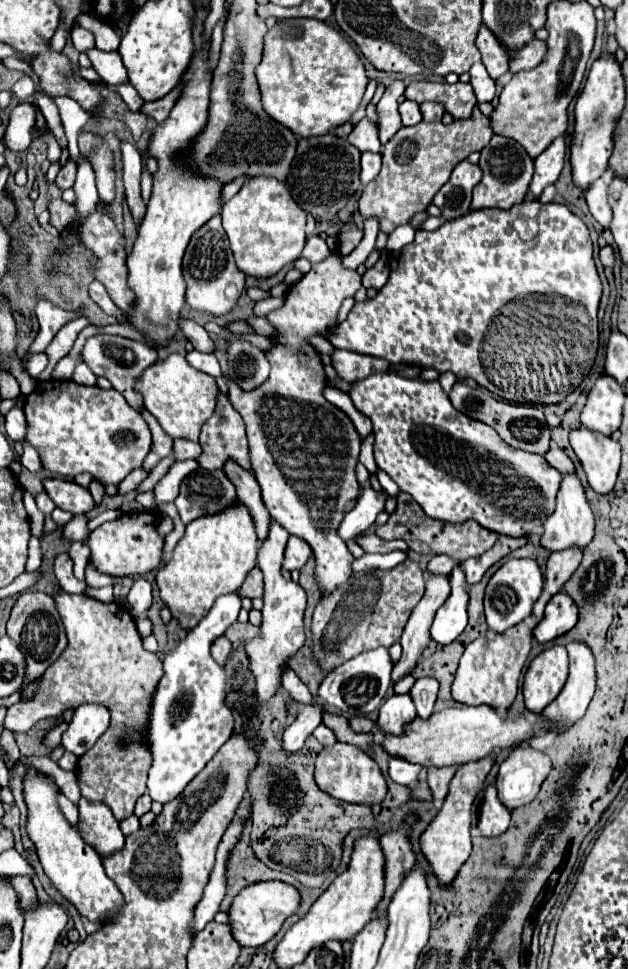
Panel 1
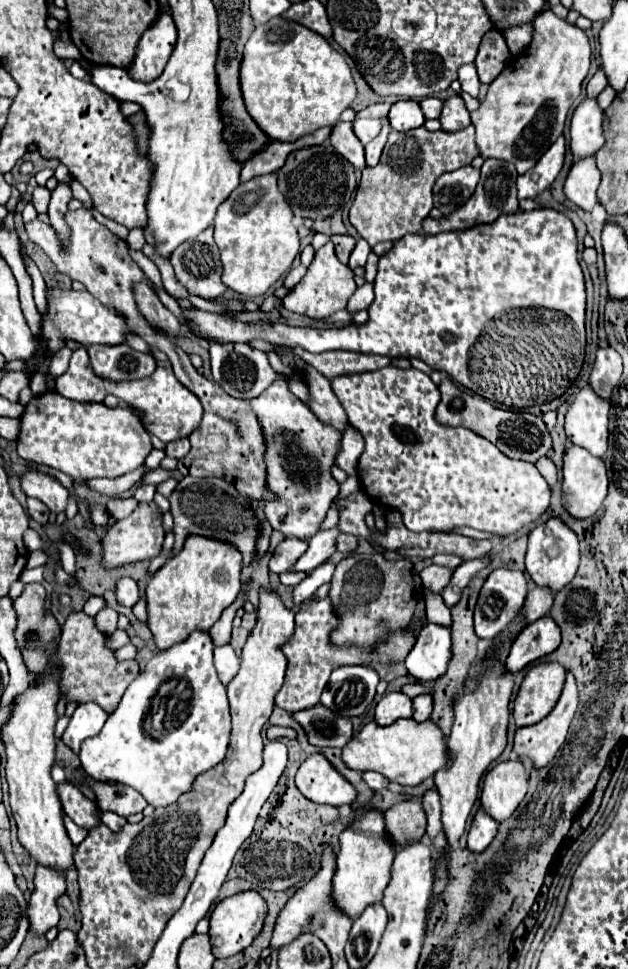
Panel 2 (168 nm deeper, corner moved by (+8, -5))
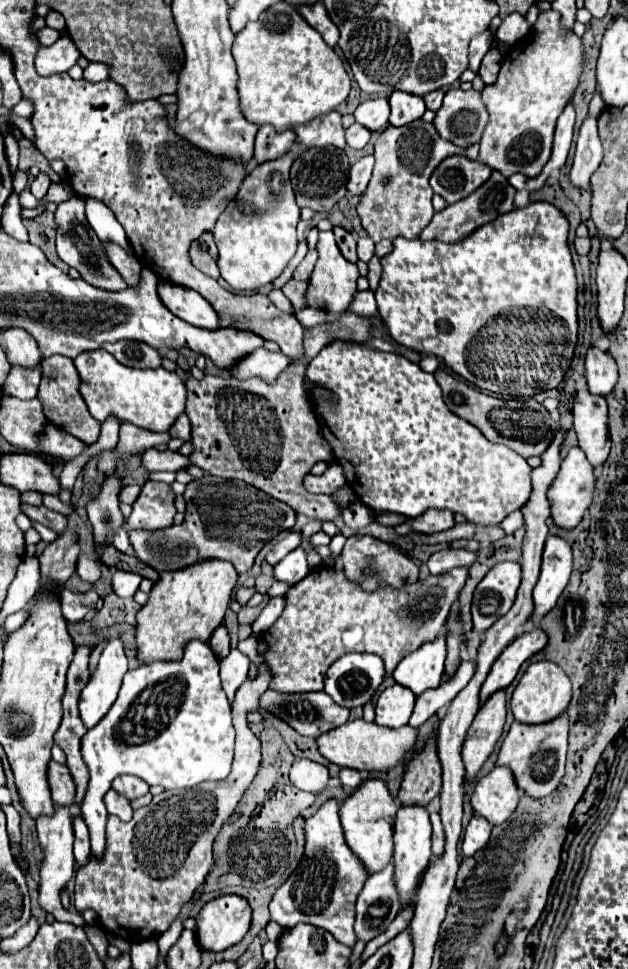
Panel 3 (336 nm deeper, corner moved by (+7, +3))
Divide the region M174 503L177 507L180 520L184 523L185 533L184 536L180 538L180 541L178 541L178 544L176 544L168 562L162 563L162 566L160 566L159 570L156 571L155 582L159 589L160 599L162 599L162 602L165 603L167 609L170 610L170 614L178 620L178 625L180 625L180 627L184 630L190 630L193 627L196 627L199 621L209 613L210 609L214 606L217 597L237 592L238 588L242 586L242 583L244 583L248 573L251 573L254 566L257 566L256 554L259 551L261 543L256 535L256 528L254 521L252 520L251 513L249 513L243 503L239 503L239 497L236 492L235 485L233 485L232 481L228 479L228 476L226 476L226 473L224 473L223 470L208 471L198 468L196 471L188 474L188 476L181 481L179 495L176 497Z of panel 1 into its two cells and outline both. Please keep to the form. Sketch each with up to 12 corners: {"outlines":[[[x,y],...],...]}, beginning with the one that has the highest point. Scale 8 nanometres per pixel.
{"outlines":[[[198,468],[174,501],[184,526],[239,504],[223,470]],[[243,503],[195,519],[155,574],[184,630],[237,592],[261,543]]]}

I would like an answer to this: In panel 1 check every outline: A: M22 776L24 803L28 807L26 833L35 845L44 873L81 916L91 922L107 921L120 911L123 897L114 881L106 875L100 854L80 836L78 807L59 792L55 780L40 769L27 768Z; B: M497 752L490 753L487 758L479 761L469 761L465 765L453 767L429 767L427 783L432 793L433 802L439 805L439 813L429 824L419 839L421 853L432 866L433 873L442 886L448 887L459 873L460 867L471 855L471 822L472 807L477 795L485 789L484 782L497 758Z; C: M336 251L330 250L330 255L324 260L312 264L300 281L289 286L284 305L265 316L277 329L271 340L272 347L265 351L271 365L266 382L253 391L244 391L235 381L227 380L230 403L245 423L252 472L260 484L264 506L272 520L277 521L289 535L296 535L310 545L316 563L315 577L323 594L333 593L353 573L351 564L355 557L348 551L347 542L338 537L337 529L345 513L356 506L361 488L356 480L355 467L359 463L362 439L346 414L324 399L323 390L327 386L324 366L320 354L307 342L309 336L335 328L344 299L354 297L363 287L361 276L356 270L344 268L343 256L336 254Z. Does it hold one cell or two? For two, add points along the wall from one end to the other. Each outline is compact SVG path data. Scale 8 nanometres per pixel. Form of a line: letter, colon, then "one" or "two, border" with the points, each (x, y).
A: two, border (59, 792), (56, 796), (59, 809), (65, 818), (76, 827)
B: two, border (457, 766), (449, 781), (448, 792), (440, 805)
C: one

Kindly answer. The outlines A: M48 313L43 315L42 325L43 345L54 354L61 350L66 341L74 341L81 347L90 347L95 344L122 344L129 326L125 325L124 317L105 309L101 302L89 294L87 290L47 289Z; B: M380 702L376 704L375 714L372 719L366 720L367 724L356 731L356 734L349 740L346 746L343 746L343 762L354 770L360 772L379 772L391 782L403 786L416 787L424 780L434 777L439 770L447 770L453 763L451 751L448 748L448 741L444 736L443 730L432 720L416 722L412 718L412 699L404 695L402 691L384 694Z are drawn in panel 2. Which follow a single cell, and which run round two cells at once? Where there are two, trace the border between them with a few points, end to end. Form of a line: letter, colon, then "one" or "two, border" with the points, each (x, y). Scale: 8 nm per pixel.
A: one
B: two, border (411, 718), (395, 719), (387, 725), (379, 725), (371, 719)

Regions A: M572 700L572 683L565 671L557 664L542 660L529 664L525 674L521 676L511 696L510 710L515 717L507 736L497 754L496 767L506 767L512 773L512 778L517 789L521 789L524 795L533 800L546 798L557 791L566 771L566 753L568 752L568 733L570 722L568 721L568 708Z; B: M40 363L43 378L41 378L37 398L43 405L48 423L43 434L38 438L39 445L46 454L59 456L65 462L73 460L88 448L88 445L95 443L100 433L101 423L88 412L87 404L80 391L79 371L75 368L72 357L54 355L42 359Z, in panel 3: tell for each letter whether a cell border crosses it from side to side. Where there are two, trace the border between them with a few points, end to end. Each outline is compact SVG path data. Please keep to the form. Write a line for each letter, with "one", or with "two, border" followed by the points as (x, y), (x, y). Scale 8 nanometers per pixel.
A: two, border (567, 713), (565, 712), (543, 723), (532, 724), (515, 721)
B: two, border (48, 423), (52, 423), (87, 445)

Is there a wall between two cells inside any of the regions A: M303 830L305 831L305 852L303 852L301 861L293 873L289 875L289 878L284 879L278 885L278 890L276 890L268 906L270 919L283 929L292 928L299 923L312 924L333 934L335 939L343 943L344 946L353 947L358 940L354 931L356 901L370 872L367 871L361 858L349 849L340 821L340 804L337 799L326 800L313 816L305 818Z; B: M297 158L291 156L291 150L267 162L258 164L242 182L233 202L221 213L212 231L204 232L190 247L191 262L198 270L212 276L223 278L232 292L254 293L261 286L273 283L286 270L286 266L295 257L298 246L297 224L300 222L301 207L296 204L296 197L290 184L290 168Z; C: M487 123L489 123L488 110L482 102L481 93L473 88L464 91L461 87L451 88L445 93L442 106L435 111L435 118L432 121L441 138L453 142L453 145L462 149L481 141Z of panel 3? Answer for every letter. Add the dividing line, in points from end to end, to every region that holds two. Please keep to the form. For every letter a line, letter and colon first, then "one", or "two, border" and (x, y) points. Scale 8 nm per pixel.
A: one
B: two, border (212, 231), (211, 235), (217, 251), (216, 265), (220, 276)
C: one

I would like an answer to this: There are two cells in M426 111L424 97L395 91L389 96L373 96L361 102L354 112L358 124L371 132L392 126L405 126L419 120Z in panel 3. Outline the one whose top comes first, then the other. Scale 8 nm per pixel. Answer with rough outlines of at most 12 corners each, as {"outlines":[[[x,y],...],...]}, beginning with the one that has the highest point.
{"outlines":[[[395,91],[389,95],[392,126],[419,120],[424,97]],[[373,96],[354,112],[371,132],[390,125],[389,96]]]}

